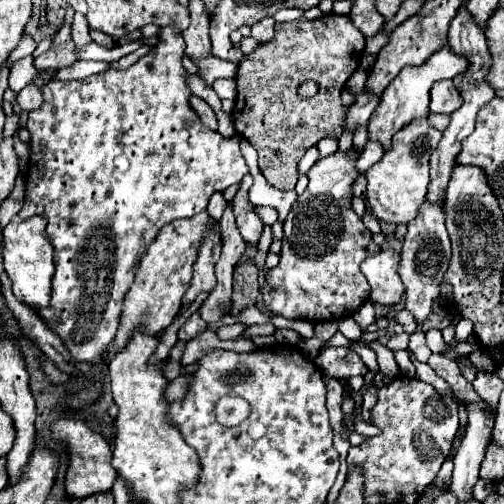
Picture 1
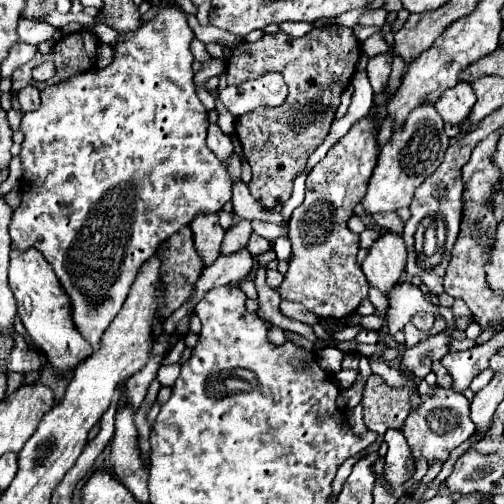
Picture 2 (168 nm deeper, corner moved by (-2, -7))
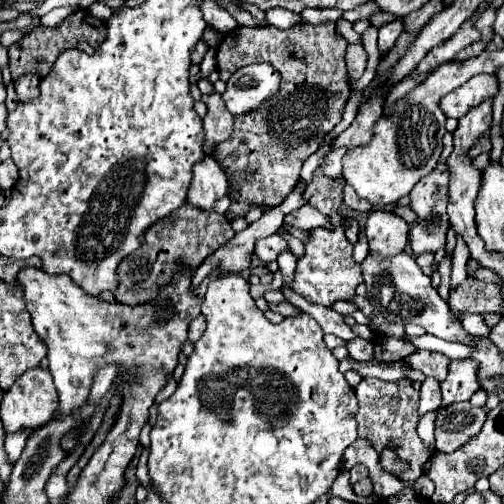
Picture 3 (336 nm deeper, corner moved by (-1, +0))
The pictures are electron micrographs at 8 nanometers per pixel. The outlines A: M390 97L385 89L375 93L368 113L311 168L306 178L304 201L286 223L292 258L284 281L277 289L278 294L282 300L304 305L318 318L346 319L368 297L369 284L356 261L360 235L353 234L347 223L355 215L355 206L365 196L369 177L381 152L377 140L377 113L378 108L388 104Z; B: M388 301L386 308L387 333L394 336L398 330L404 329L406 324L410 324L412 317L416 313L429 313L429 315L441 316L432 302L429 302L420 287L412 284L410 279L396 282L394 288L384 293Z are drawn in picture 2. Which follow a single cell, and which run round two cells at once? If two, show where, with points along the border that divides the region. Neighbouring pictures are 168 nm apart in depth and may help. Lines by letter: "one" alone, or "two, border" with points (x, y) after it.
A: one
B: one

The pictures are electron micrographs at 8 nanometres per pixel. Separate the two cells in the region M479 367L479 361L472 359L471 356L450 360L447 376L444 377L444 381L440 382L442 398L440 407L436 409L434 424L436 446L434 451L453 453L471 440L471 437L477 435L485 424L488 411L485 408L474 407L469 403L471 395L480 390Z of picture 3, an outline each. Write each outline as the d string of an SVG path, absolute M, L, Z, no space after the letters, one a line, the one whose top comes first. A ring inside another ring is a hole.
M471 356L451 359L447 376L440 382L440 406L447 408L456 402L470 401L471 395L480 390L479 367L479 361L472 359Z
M456 402L447 408L440 406L436 409L434 451L453 453L482 429L488 411L474 407L469 402Z

